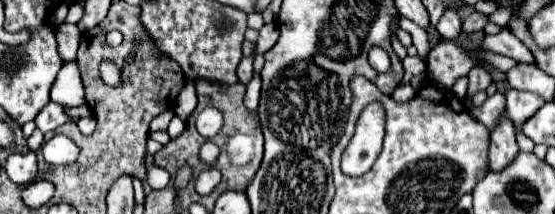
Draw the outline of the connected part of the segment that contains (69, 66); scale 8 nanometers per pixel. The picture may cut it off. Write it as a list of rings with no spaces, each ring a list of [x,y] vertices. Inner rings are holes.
[[[66,61],[58,71],[58,77],[52,85],[52,101],[58,101],[66,107],[80,107],[86,103],[78,61]]]

